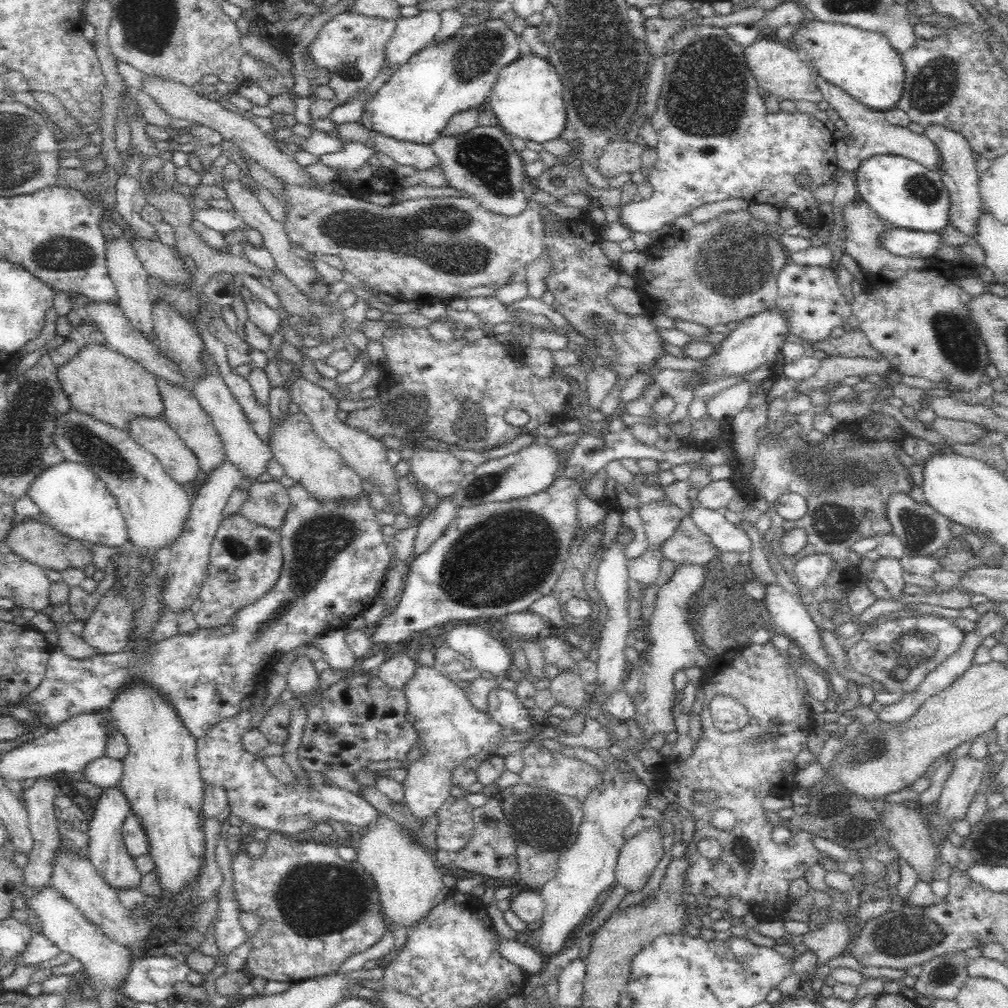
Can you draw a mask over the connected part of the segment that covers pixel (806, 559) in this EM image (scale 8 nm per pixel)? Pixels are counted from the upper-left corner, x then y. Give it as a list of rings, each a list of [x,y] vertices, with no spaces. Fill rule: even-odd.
[[[812,553],[800,558],[794,566],[798,583],[810,590],[815,590],[828,578],[832,570],[832,557]]]

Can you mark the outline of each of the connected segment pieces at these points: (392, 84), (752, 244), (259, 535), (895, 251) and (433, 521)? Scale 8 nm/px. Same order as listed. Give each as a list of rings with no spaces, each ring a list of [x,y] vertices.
[[[498,19],[496,22],[488,21],[460,27],[453,36],[442,42],[433,41],[399,66],[390,79],[363,106],[363,113],[358,122],[368,130],[376,131],[378,135],[410,143],[430,144],[441,135],[446,123],[454,115],[460,111],[478,108],[484,102],[484,98],[489,96],[498,80],[500,69],[514,62],[522,55],[523,50],[523,42],[507,21]]]
[[[746,208],[739,212],[723,213],[706,223],[694,224],[686,232],[675,229],[667,235],[654,237],[644,252],[647,259],[645,268],[633,276],[636,292],[645,300],[647,314],[662,312],[670,318],[682,318],[712,329],[719,324],[739,323],[768,310],[776,302],[777,278],[789,263],[790,253],[780,240],[785,231],[776,223],[766,224],[764,220],[756,220],[756,216],[752,216]]]
[[[240,513],[221,520],[212,539],[206,578],[189,608],[198,626],[207,629],[227,625],[235,619],[239,608],[255,603],[271,590],[283,567],[280,541],[279,532],[252,523]]]
[[[889,228],[881,233],[881,248],[893,256],[932,257],[941,248],[942,233],[918,232],[906,228]]]
[[[446,496],[446,498],[441,498],[440,503],[438,506],[436,506],[434,509],[431,510],[431,513],[427,516],[424,517],[422,521],[419,522],[419,525],[417,526],[417,534],[413,543],[413,552],[412,555],[414,557],[414,554],[418,556],[420,553],[426,552],[428,550],[428,547],[437,539],[440,538],[440,535],[444,532],[445,528],[448,528],[448,525],[452,520],[454,520],[454,517],[456,516],[458,507],[456,507],[455,502],[453,502],[453,496]]]

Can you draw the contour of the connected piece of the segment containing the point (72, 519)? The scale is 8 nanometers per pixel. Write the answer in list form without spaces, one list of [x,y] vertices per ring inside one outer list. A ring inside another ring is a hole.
[[[64,460],[42,472],[33,481],[27,496],[36,503],[41,514],[47,517],[47,523],[52,528],[87,544],[113,547],[122,546],[127,541],[126,523],[116,497],[90,467]]]

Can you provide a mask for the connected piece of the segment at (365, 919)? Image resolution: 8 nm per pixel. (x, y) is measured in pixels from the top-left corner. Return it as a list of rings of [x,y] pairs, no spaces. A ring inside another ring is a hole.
[[[271,832],[266,840],[265,852],[260,857],[252,861],[252,857],[247,855],[246,851],[239,851],[233,854],[230,868],[232,869],[234,896],[236,897],[238,908],[241,911],[256,913],[256,915],[262,917],[260,924],[258,924],[258,930],[252,937],[252,950],[250,950],[246,964],[242,968],[242,971],[250,978],[261,977],[266,979],[266,981],[274,980],[291,983],[295,982],[295,980],[336,972],[347,958],[374,946],[387,929],[386,923],[384,923],[384,913],[380,911],[380,893],[377,891],[376,881],[374,881],[368,870],[360,866],[357,860],[344,861],[344,859],[339,857],[334,842],[321,844],[312,840],[310,842],[302,842],[301,844],[300,842],[295,842],[295,840],[284,838],[281,833]]]

